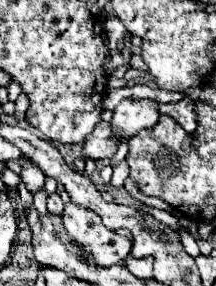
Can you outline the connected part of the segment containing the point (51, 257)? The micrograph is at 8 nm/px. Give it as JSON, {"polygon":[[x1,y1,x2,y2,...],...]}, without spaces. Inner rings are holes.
{"polygon":[[35,207,25,209,25,215,33,233,33,253,41,265,53,265,57,269,63,269,65,259,71,265,71,253,79,257,77,247,73,247,71,239,67,239,67,233,53,235,55,227,63,227,61,217,39,217]]}

